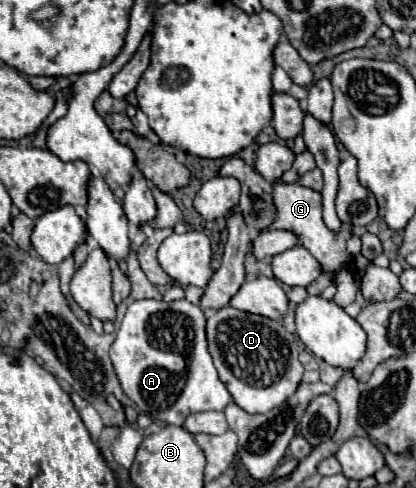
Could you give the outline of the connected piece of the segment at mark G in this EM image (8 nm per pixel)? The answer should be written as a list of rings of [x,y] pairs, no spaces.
[[[278,181],[272,187],[272,199],[274,199],[274,207],[276,207],[276,219],[266,231],[270,231],[270,229],[290,229],[292,233],[298,233],[300,245],[304,245],[320,261],[320,265],[326,271],[340,271],[348,265],[346,239],[352,235],[350,225],[342,225],[340,233],[332,233],[330,229],[326,229],[326,225],[322,221],[322,197],[320,197],[318,191],[306,189],[298,183]]]

